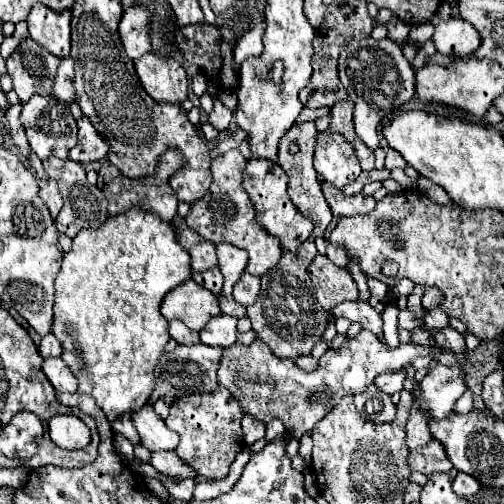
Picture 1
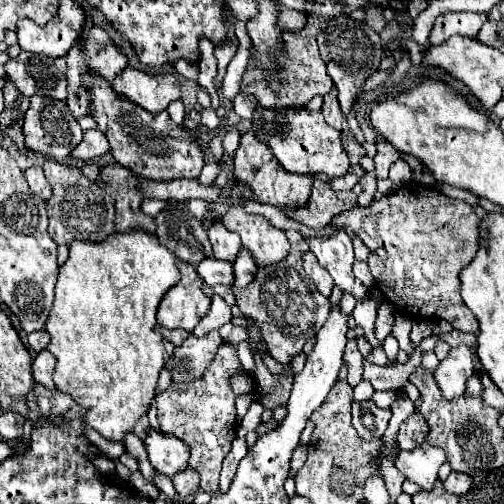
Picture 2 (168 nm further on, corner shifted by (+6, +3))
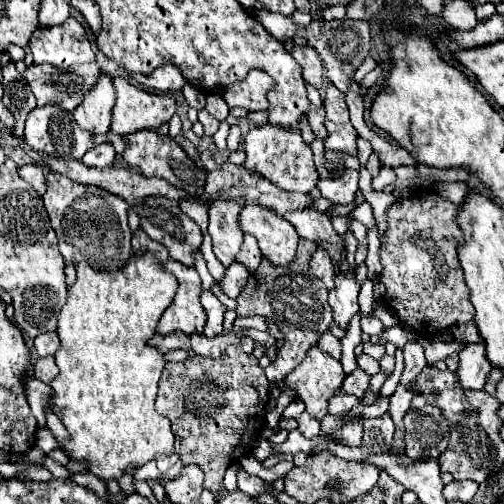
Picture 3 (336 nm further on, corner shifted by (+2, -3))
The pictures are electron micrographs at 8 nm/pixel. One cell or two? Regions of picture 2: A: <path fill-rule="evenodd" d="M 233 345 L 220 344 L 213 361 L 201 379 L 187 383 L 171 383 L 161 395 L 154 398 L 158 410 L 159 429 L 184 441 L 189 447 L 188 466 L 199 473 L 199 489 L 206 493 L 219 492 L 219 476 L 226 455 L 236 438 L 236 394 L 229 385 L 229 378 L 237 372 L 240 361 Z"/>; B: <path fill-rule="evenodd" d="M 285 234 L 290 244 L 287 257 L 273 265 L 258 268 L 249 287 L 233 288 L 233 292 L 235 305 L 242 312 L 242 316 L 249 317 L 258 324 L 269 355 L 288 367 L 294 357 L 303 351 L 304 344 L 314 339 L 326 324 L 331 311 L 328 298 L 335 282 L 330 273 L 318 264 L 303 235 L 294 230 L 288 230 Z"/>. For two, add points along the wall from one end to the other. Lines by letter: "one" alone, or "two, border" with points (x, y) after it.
A: one
B: two, border (309, 250), (302, 256), (303, 270), (313, 281), (315, 288), (327, 298)

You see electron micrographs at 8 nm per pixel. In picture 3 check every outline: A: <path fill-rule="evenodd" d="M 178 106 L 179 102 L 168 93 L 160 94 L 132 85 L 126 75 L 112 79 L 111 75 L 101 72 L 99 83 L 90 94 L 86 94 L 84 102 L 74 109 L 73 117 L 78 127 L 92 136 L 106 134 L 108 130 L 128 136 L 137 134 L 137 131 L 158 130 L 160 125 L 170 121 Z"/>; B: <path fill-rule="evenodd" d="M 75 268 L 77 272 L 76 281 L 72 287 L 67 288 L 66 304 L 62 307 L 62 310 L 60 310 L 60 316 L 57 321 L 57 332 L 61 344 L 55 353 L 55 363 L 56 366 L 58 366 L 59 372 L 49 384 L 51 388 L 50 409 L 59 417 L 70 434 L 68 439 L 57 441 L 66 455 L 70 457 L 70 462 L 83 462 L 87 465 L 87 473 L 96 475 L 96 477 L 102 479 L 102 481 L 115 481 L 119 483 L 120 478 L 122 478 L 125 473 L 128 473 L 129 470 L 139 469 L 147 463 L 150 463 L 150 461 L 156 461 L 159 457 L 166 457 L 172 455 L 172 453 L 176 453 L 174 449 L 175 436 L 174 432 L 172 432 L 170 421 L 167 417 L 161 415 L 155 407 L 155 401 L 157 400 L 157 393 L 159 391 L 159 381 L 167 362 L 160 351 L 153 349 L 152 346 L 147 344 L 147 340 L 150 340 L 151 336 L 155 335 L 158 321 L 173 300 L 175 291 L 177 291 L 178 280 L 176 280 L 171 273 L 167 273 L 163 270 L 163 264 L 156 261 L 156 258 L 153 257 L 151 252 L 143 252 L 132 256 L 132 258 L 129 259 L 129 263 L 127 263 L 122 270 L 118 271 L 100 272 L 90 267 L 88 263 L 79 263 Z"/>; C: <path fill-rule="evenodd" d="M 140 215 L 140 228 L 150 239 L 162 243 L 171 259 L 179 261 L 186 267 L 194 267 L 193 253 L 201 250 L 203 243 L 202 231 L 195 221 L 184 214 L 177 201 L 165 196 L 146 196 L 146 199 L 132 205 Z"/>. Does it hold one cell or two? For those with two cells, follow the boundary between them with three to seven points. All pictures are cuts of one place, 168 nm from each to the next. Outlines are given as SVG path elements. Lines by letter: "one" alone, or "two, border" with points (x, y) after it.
A: two, border (113, 79), (111, 82), (114, 90), (114, 101), (110, 112), (109, 129)
B: one
C: one

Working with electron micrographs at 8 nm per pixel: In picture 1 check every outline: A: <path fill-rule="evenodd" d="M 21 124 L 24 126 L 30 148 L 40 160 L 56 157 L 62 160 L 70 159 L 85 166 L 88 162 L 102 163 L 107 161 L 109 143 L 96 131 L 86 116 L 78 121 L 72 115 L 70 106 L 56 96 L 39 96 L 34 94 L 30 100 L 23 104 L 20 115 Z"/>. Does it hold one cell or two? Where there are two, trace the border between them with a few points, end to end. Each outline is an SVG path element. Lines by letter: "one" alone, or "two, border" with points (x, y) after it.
A: two, border (77, 121), (77, 141), (67, 153), (68, 158)

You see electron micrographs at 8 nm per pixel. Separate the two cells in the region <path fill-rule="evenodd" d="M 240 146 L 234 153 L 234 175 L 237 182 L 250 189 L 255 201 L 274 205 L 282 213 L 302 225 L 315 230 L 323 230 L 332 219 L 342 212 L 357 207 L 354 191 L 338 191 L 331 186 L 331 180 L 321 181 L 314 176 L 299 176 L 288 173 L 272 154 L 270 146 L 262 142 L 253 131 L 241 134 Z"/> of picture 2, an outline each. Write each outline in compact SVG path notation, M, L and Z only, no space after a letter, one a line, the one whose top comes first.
M253 131L241 134L240 146L234 153L234 175L237 182L250 189L255 201L274 205L282 213L294 213L309 204L313 176L299 176L288 173L272 154L270 146L262 142Z
M313 176L309 204L305 209L298 209L287 216L312 229L323 230L336 215L354 209L357 205L354 191L335 190L331 180L321 181Z

